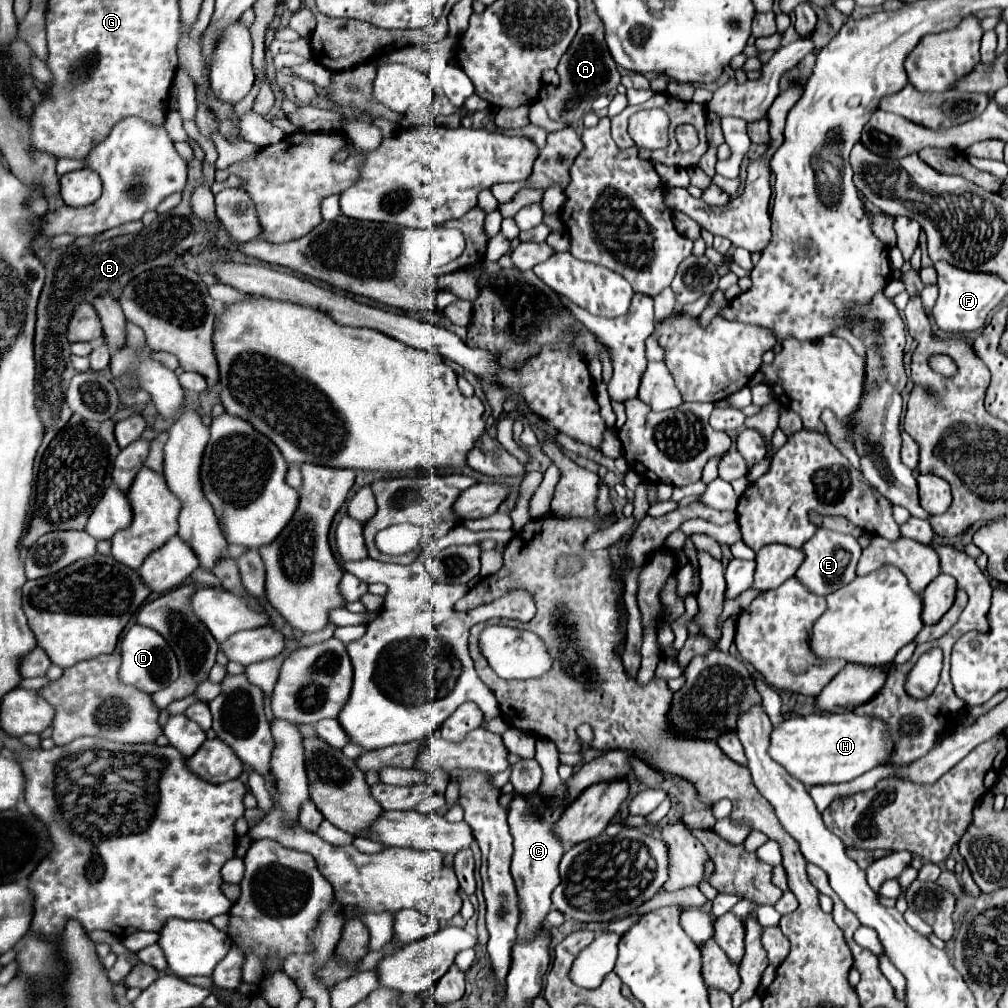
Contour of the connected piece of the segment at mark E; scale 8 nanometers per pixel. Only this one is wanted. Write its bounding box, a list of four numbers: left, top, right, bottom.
[797,528,861,596]

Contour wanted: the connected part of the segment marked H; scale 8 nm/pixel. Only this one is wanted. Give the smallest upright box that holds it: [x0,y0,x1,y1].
[769,714,893,788]

